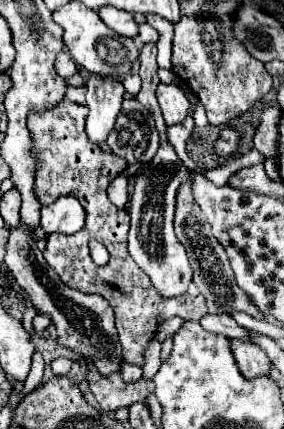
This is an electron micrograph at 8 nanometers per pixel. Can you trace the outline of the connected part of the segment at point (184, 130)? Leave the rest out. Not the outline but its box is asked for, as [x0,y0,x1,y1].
[167,115,197,169]

